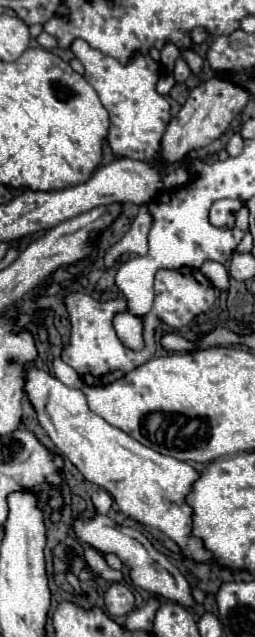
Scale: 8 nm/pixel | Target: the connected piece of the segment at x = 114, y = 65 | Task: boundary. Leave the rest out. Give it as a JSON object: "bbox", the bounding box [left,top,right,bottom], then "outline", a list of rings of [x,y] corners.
{"bbox":[71,39,171,161],"outline":[[[81,39],[71,45],[71,51],[83,63],[85,79],[93,85],[101,103],[109,111],[111,127],[109,127],[107,141],[111,149],[131,159],[151,161],[153,157],[157,157],[159,147],[161,147],[161,137],[167,129],[167,123],[171,121],[167,99],[155,91],[155,83],[161,73],[159,63],[155,63],[149,55],[145,57],[137,55],[135,59],[129,61],[129,65],[121,65],[113,57],[107,57],[99,53],[97,49],[91,49]]]}

